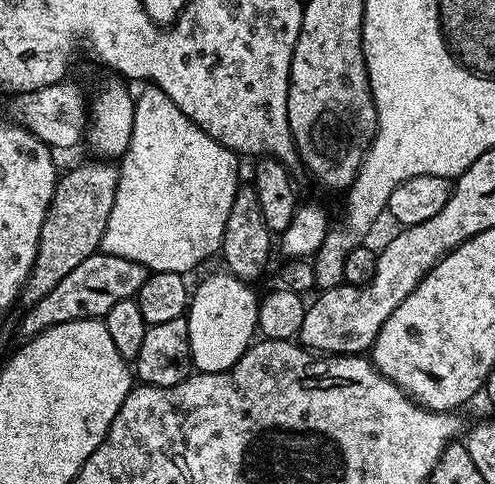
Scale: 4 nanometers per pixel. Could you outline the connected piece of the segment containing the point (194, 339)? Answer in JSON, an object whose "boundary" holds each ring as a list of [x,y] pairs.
{"boundary":[[[227,272],[208,274],[201,280],[190,294],[186,311],[188,327],[190,328],[190,356],[192,365],[201,374],[213,374],[228,370],[239,358],[248,351],[258,334],[258,308],[260,298],[252,291],[253,287],[241,278]]]}

